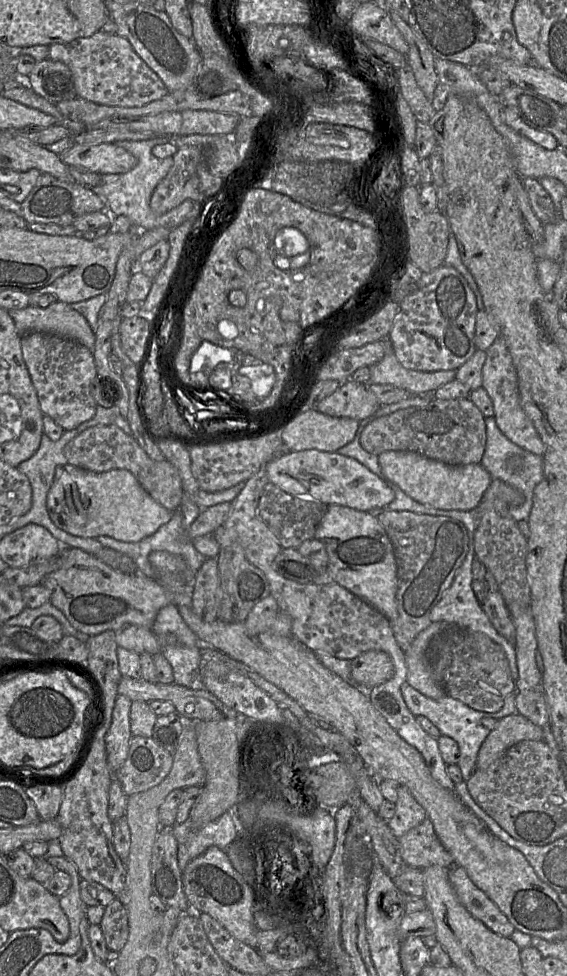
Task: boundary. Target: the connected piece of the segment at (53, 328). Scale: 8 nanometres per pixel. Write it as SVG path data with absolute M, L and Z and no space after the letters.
M63 302L47 307L29 305L8 310L17 332L23 336L32 332L56 334L77 341L91 352L95 346L95 332L83 315Z

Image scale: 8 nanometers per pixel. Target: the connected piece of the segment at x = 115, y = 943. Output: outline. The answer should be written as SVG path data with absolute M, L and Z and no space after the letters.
M115 899L106 906L99 926L102 929L107 948L120 952L129 937L129 915L125 905Z

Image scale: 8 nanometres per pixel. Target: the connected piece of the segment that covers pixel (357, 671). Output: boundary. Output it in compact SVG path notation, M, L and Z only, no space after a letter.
M380 650L362 653L351 661L352 678L368 689L386 682L393 674L391 657Z

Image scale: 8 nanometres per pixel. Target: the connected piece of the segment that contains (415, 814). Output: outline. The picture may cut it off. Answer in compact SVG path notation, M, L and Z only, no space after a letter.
M400 785L398 789L398 799L395 805L394 816L387 823L397 839L420 825L427 818L425 809L404 785Z

